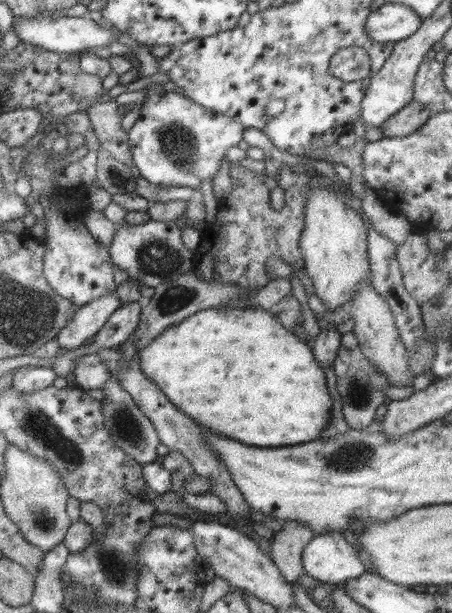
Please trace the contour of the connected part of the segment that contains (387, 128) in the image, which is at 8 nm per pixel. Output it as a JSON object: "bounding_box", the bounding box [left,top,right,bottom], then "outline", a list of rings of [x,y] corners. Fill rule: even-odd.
{"bounding_box":[379,99,431,137],"outline":[[[412,99],[410,103],[384,120],[379,125],[379,132],[382,132],[383,137],[405,137],[406,134],[418,130],[431,114],[429,109]]]}

